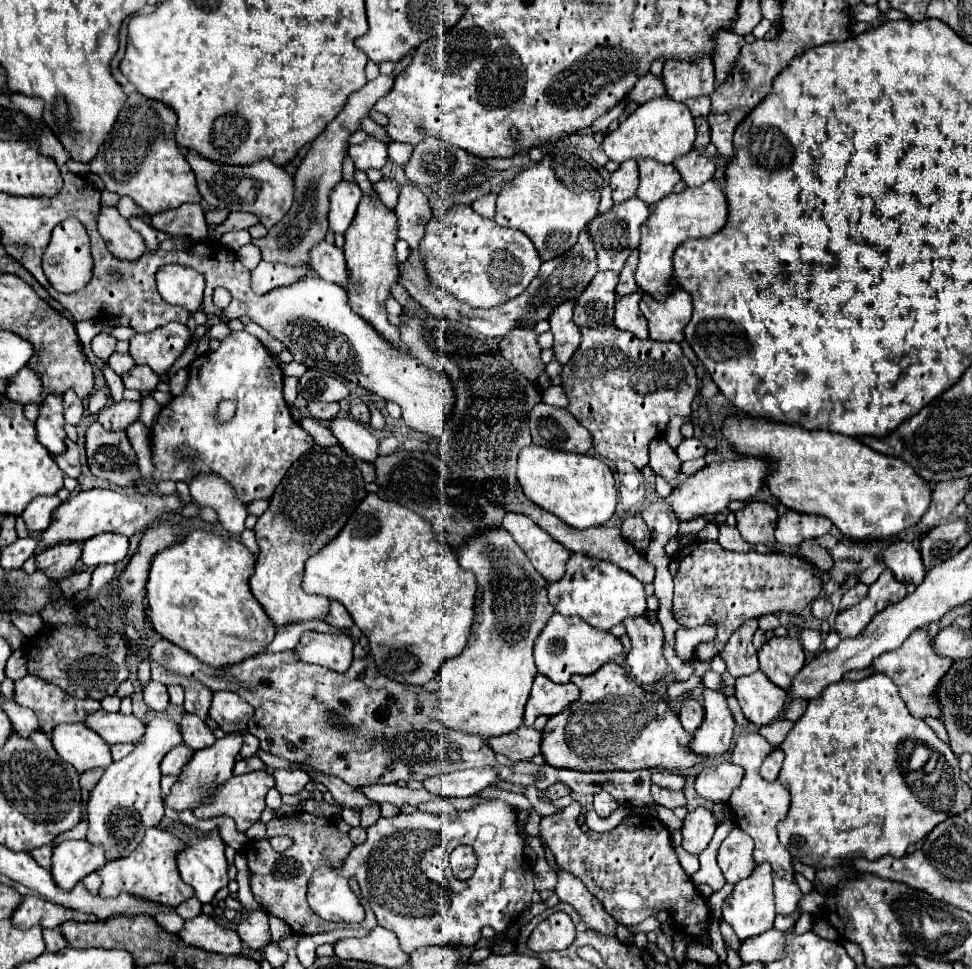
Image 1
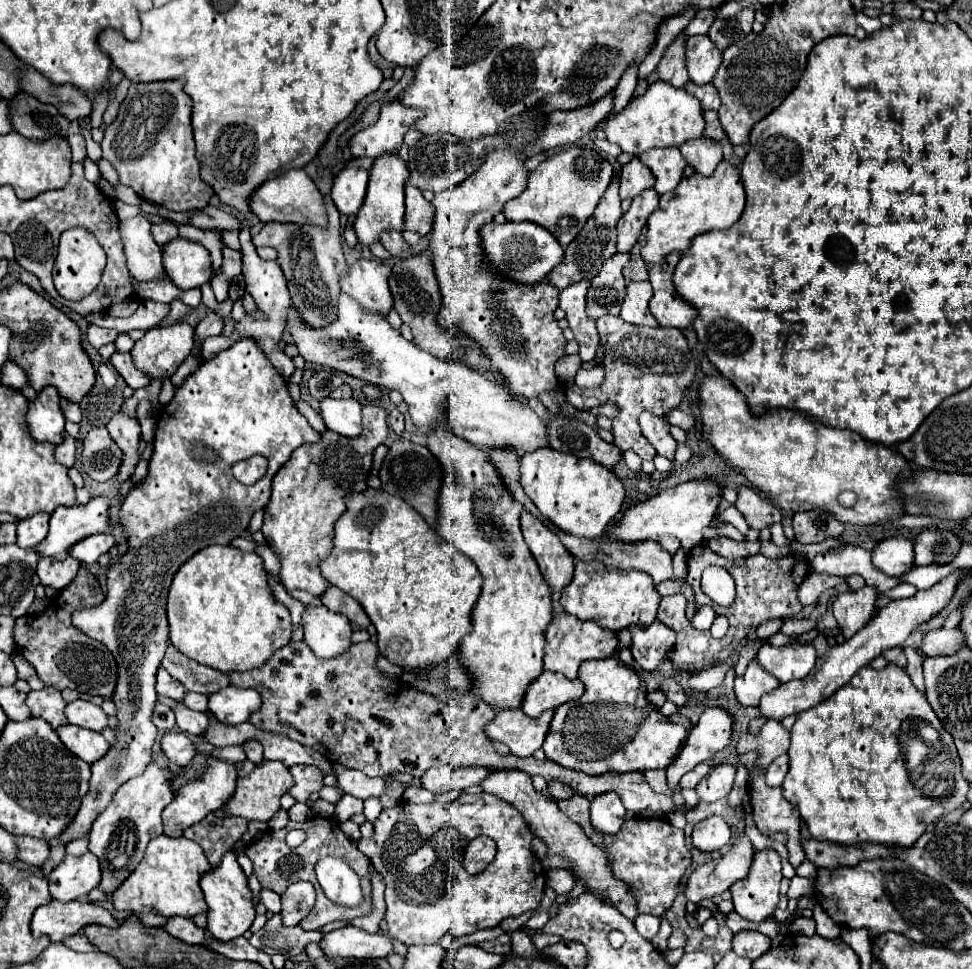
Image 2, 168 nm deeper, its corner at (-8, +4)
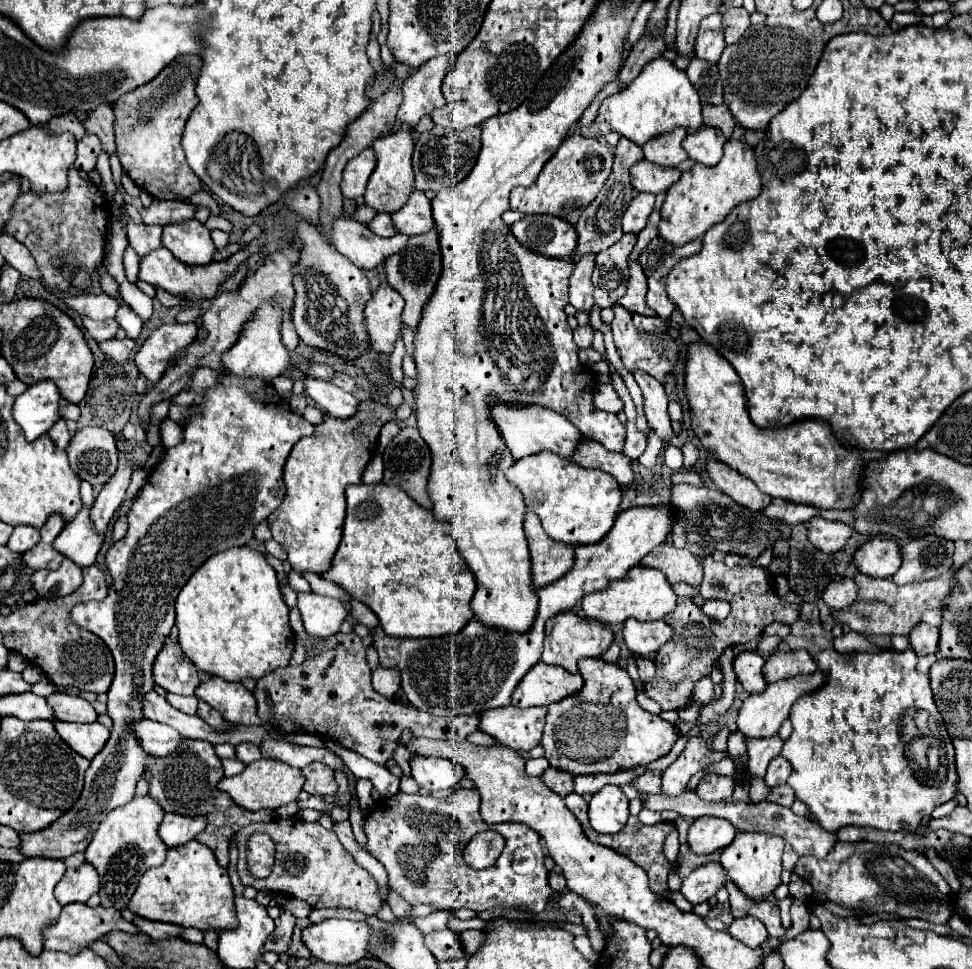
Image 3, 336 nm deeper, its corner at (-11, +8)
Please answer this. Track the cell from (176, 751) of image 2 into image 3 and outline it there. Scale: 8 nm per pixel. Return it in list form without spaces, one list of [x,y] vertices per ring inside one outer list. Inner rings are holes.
[[[146,718],[138,724],[138,740],[152,756],[168,756],[182,744],[182,736],[174,728]]]

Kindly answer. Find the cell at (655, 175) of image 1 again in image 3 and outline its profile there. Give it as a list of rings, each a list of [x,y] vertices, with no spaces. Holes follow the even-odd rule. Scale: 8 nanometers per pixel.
[[[678,128],[670,132],[670,136],[656,136],[654,140],[648,140],[644,144],[644,158],[664,166],[664,168],[674,168],[676,164],[684,162],[688,158],[686,150],[682,148],[682,140],[688,132],[684,128]]]

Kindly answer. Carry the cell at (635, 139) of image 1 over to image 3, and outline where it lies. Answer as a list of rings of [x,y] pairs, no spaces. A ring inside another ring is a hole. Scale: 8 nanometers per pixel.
[[[656,58],[648,62],[640,76],[618,94],[608,96],[600,106],[602,118],[612,126],[614,132],[632,140],[638,146],[644,146],[654,136],[662,136],[682,126],[686,130],[702,128],[702,102],[698,92],[692,88],[690,80],[684,72],[672,66],[672,62],[664,58]]]

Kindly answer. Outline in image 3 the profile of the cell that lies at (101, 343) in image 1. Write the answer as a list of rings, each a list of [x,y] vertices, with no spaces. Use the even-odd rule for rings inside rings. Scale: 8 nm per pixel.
[[[84,318],[84,326],[86,326],[86,330],[90,332],[90,336],[92,336],[96,342],[110,340],[110,338],[114,338],[116,332],[118,332],[118,322],[116,322],[116,320],[96,322],[96,320],[90,320],[90,318]]]

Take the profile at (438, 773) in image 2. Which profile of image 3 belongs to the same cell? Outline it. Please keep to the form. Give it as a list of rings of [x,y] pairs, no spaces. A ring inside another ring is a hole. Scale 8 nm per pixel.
[[[414,758],[412,760],[412,778],[426,790],[452,790],[466,776],[460,764],[454,764],[446,758]]]

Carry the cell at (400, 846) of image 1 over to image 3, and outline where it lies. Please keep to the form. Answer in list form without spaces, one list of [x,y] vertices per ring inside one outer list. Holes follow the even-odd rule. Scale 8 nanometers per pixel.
[[[458,788],[448,798],[418,796],[398,792],[390,798],[380,798],[366,816],[364,834],[368,838],[370,854],[384,864],[390,880],[390,888],[400,894],[410,906],[428,904],[436,910],[456,912],[470,908],[476,912],[492,908],[516,908],[532,914],[544,912],[544,904],[554,890],[548,884],[548,870],[544,866],[544,852],[540,836],[526,824],[502,822],[488,824],[480,816],[480,794],[476,788]],[[444,824],[444,826],[424,826]],[[482,830],[496,830],[506,838],[506,848],[492,868],[474,870],[464,858],[462,850]],[[518,848],[532,848],[538,854],[538,864],[532,874],[516,874],[512,870],[512,858]],[[416,866],[424,866],[424,872]]]

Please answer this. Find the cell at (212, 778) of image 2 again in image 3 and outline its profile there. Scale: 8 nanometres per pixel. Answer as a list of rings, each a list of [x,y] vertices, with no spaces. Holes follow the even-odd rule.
[[[168,812],[160,824],[160,838],[168,848],[178,844],[186,844],[198,832],[206,828],[206,816],[182,816],[176,812]]]

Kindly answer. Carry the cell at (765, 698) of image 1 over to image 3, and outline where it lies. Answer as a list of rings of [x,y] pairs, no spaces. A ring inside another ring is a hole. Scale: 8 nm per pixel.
[[[742,652],[736,656],[734,672],[746,692],[750,694],[762,692],[768,686],[768,682],[762,676],[762,666],[764,666],[764,658],[756,652]]]

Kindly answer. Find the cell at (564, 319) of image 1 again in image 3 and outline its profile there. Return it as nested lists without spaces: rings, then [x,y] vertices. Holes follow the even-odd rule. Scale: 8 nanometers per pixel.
[[[584,256],[578,264],[574,264],[574,272],[570,276],[570,304],[580,312],[590,312],[594,306],[592,300],[592,276],[594,270],[594,256]]]

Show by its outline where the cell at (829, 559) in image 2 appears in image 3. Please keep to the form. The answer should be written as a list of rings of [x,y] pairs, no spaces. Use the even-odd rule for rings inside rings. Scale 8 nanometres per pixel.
[[[922,536],[902,546],[902,566],[892,576],[894,584],[910,584],[946,574],[952,566],[954,542],[940,536]]]

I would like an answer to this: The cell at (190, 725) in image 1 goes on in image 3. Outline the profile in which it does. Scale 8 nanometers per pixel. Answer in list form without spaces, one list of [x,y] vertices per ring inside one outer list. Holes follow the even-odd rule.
[[[166,694],[166,700],[180,712],[184,714],[196,714],[196,704],[198,698],[196,696],[178,696],[178,694]]]

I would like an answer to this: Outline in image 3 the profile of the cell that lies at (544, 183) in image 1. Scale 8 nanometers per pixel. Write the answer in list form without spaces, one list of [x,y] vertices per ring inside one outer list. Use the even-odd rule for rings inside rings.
[[[576,132],[574,136],[566,138],[560,144],[558,152],[544,164],[536,184],[528,188],[518,186],[510,192],[510,210],[522,214],[552,214],[574,226],[584,208],[602,190],[604,182],[612,172],[612,164],[614,154],[606,144],[600,144],[598,140],[592,138],[584,138]]]

